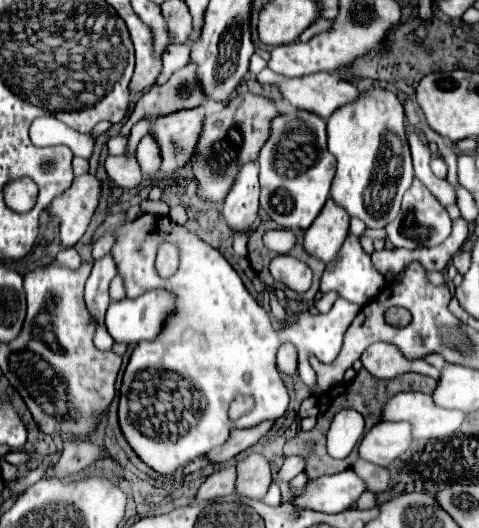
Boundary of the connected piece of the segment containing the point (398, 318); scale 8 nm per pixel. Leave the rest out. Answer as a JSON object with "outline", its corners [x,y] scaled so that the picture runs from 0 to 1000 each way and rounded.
{"outline":[[[816,583],[808,587],[808,610],[812,614],[850,614],[858,606],[858,595],[846,591],[846,583]]]}

